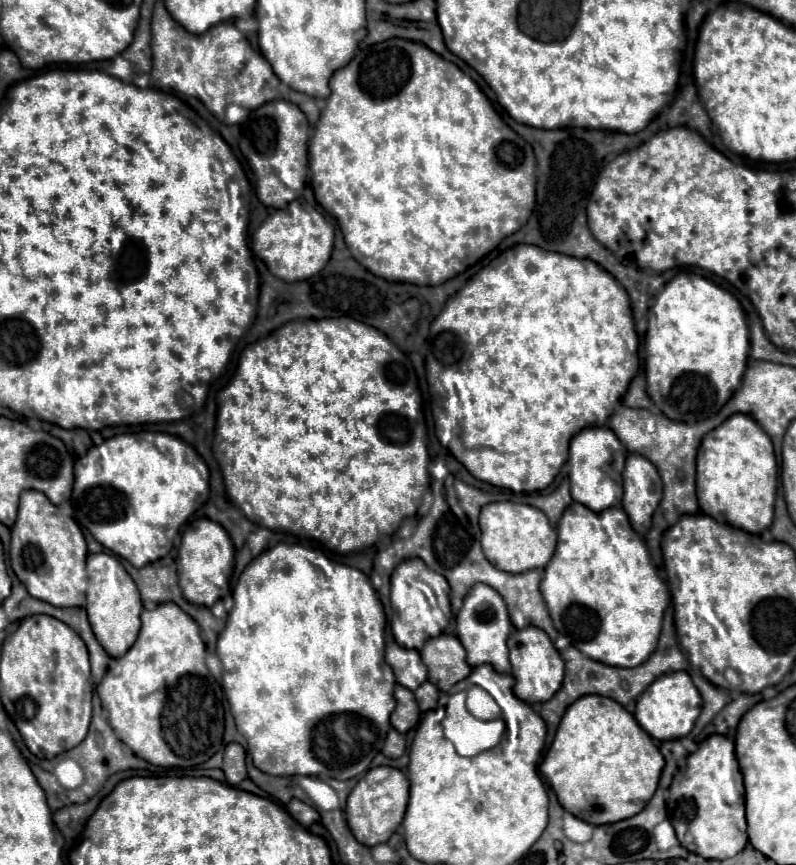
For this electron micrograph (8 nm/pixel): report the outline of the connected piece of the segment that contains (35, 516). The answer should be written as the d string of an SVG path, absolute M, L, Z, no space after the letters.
M25 490L19 500L17 522L11 528L9 560L27 592L57 608L85 606L85 558L87 544L77 522L71 516L61 514L43 492Z

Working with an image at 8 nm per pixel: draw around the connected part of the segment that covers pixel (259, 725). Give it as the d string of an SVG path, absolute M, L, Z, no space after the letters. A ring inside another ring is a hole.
M279 543L259 554L243 570L233 590L233 602L227 626L217 641L217 656L223 664L223 691L239 734L247 740L249 752L253 750L253 764L273 776L301 774L349 780L367 772L371 760L361 760L361 756L367 754L371 758L371 752L381 748L391 728L391 710L395 710L395 676L383 660L387 620L367 576L357 568L331 562L319 550ZM343 712L355 712L371 724L379 724L379 738L371 736L365 748L357 748L361 744L349 746L347 760L339 760L345 758L345 750L321 750L313 740L313 728L323 718Z

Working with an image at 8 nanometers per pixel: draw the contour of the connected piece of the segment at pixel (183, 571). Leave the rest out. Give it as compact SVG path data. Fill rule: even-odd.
M199 518L188 524L182 532L181 548L179 548L179 586L183 596L191 604L213 606L217 600L227 596L230 589L229 576L233 570L233 542L225 528L209 518Z

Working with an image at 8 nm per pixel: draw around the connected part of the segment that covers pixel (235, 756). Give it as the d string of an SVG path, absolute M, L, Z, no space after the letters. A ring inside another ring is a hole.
M227 744L225 758L223 758L223 772L231 786L237 786L241 780L247 778L245 768L245 748L241 744Z

